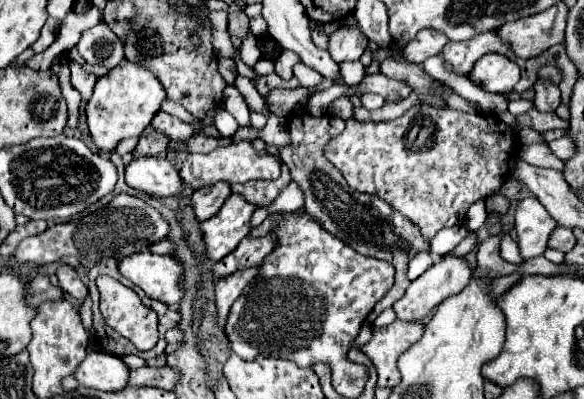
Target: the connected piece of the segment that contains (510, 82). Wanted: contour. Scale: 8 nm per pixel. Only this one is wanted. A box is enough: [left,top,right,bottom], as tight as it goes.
[468,54,520,94]

